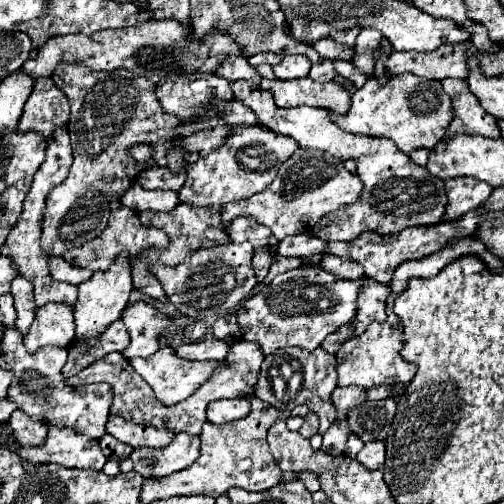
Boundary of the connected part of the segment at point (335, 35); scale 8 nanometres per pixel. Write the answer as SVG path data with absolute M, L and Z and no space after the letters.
M357 26L355 28L349 28L349 30L331 30L331 38L337 44L349 44L349 46L353 46L359 32L361 32L361 28L357 28Z

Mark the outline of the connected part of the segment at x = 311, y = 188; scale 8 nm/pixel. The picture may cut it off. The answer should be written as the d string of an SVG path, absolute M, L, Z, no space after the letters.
M299 148L285 164L281 164L273 184L259 192L249 200L237 200L233 204L225 204L221 208L221 222L227 228L237 216L253 218L259 224L267 226L277 240L283 240L291 234L313 232L313 226L321 220L321 216L335 212L347 204L353 204L363 190L363 184L357 174L345 170L343 162L319 150Z

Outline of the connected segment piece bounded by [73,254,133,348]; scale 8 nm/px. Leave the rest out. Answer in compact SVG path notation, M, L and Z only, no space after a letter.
M121 254L113 262L113 266L109 270L95 272L87 282L83 282L79 286L79 298L77 298L77 304L75 304L75 338L73 338L73 346L93 348L93 344L109 328L109 324L113 324L121 316L121 310L125 308L125 304L129 300L131 288L133 288L131 270L129 270L129 262L127 262L125 254Z

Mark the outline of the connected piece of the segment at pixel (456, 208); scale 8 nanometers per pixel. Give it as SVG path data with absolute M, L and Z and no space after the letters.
M449 178L445 180L445 194L447 194L447 210L445 216L441 216L441 222L449 222L449 224L457 224L457 220L481 206L489 196L491 196L493 188L481 180L475 178Z

